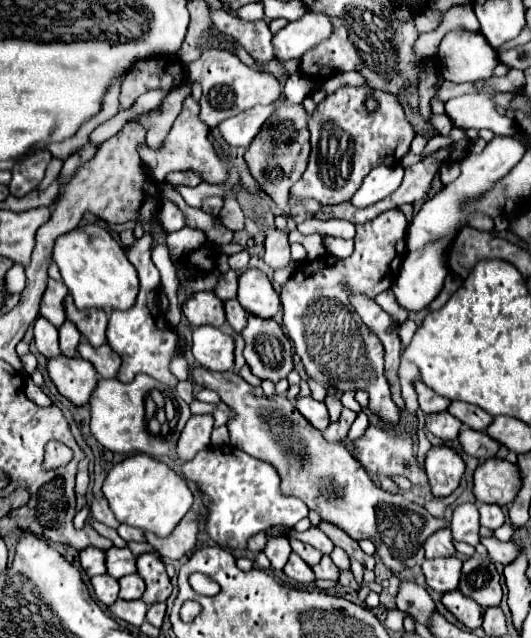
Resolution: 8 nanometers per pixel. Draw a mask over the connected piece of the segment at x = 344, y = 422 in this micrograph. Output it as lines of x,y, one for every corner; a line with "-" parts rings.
343,408
343,412
341,412
341,416
339,416
337,422
333,422
331,426
327,426
327,430
323,432
323,438
325,438
327,442
345,442
345,440
347,440
349,426
353,424
355,416
357,416
355,412

